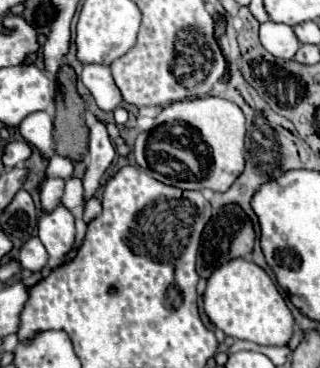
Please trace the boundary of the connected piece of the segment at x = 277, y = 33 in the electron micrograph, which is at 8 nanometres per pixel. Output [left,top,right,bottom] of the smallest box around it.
[259,21,301,59]

